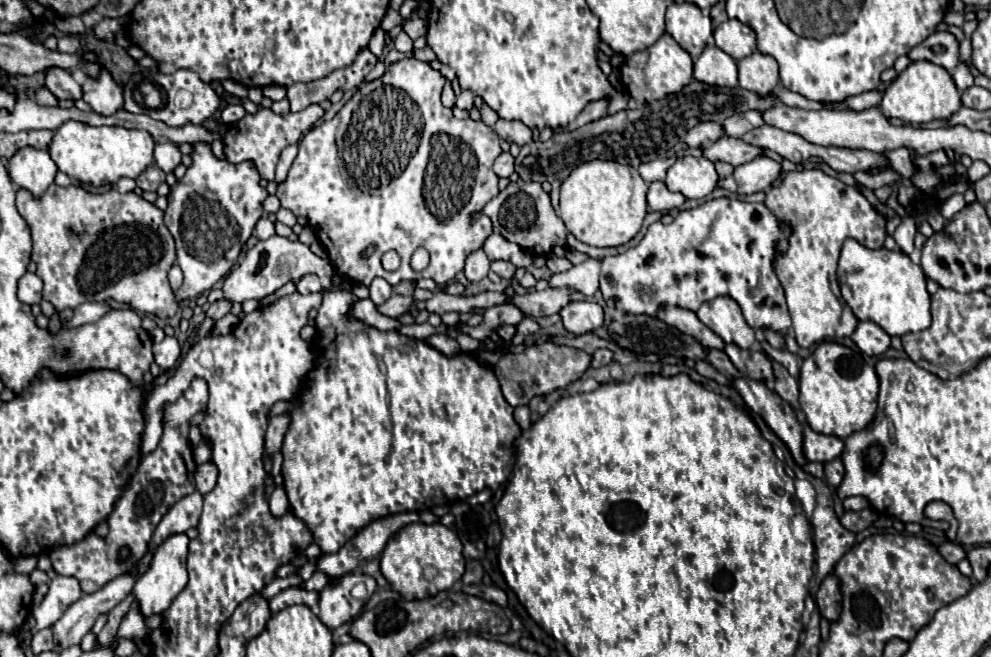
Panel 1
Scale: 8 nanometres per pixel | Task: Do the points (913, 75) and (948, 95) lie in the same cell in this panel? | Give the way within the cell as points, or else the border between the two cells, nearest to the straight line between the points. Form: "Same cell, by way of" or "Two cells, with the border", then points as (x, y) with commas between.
Same cell, by way of (925, 93), (935, 90)

